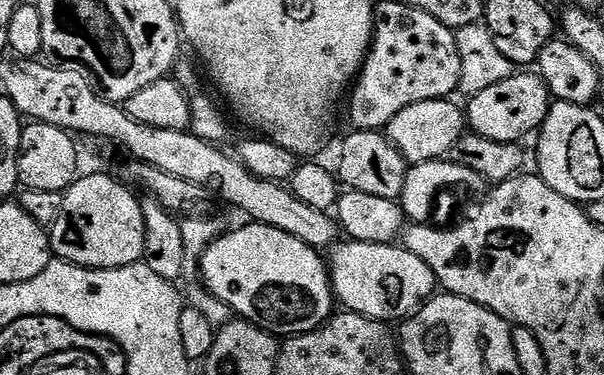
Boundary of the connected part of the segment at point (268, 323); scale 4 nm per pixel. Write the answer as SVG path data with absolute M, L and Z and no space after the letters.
M245 222L242 228L228 232L209 245L201 255L199 267L205 275L203 284L207 291L223 301L240 319L257 324L264 332L272 332L278 338L288 338L314 332L334 315L333 284L329 280L326 257L318 249L283 230L256 222Z

